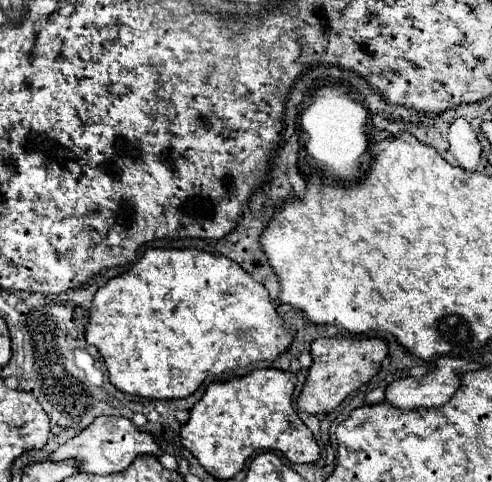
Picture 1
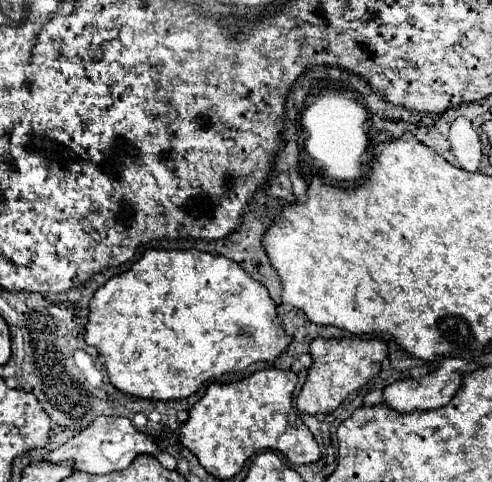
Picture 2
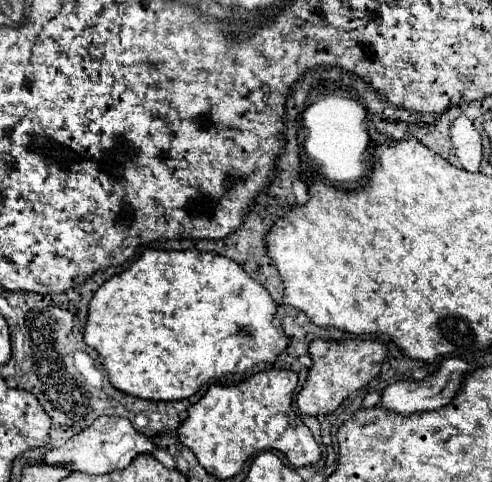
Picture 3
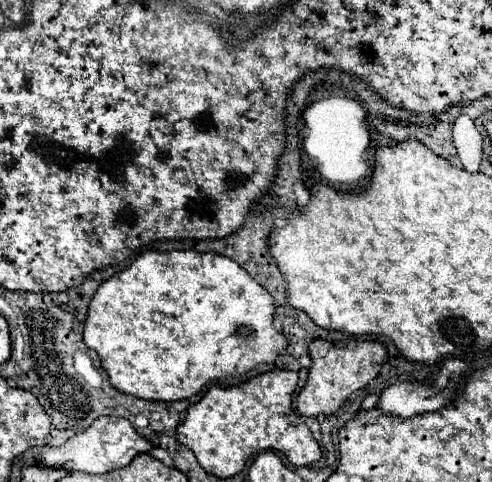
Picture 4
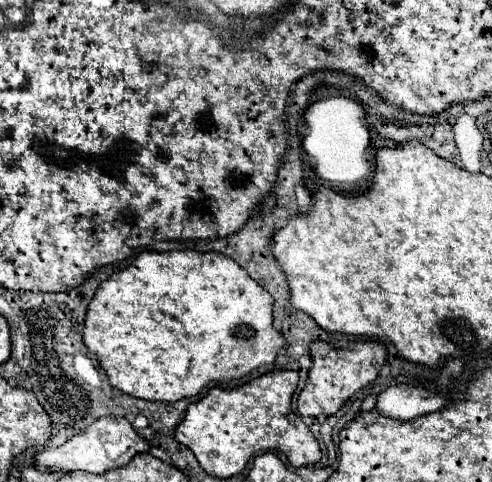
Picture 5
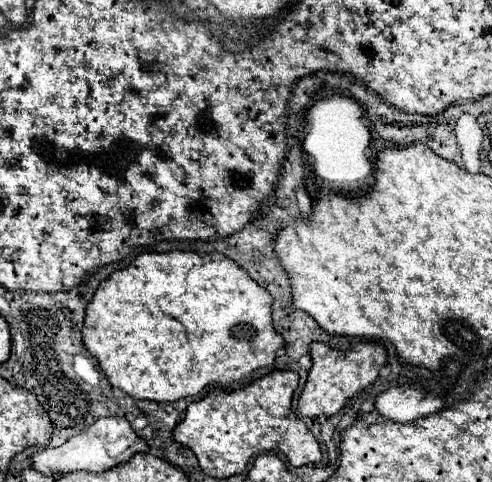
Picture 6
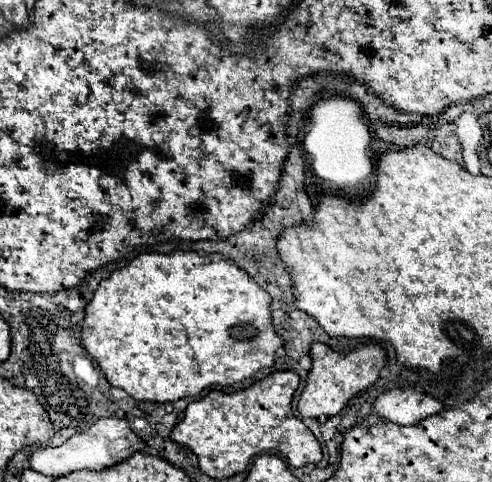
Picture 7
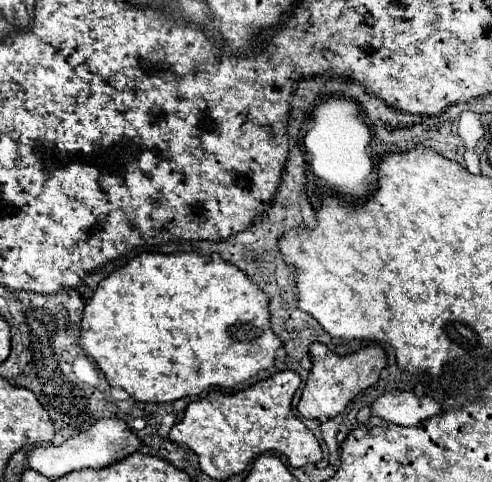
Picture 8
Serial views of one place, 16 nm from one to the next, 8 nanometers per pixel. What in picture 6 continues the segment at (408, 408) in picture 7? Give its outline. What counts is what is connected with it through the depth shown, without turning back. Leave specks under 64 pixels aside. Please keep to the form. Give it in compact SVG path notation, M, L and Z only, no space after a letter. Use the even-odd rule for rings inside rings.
M394 386L376 398L376 412L384 418L396 422L412 422L416 418L440 412L444 408L444 398L434 396L432 392L418 390L412 386Z

